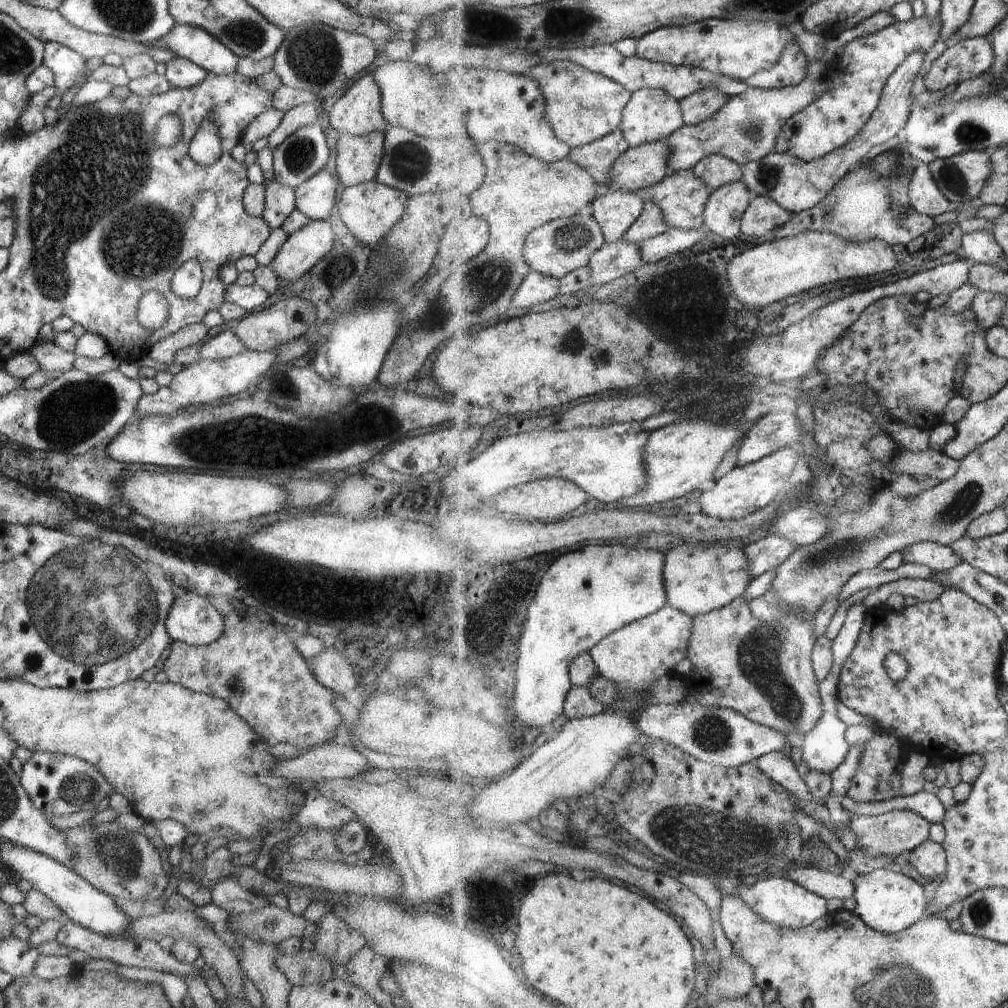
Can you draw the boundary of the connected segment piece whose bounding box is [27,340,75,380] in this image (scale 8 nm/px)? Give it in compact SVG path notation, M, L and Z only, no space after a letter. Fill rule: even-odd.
M36 340L27 352L32 354L37 360L40 370L47 376L48 380L52 379L55 374L60 375L68 371L73 364L75 355L72 352L62 351L55 343L43 343Z

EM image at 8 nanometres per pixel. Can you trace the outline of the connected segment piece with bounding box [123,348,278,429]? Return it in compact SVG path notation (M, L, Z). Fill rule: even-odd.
M278 348L266 351L243 349L236 355L223 360L199 359L177 371L166 387L159 387L153 394L142 394L137 401L132 418L127 419L123 429L130 425L135 417L149 415L174 415L185 406L203 406L217 404L225 396L233 396L251 386L250 380L257 379L270 370Z

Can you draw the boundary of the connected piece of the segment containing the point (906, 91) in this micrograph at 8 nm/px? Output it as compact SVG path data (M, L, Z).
M915 51L897 68L885 85L880 106L877 107L872 119L864 127L864 130L843 148L814 161L804 161L790 154L773 152L764 159L753 161L742 167L743 181L748 184L753 196L770 196L793 214L808 211L827 199L837 183L859 164L866 162L875 153L879 144L885 144L893 136L902 136L904 128L910 122L912 92L917 75L920 74L924 66L925 57L925 51Z

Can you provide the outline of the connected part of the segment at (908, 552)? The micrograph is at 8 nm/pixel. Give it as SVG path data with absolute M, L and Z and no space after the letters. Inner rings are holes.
M932 542L914 544L907 547L902 553L905 564L928 566L937 573L951 570L964 561L953 547Z

